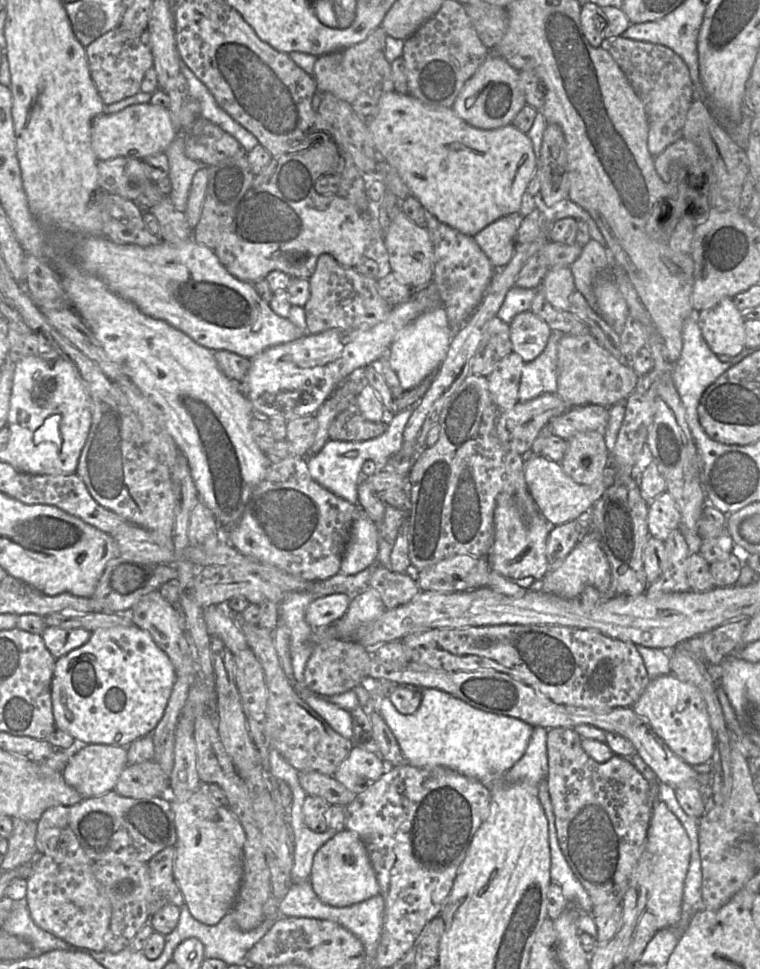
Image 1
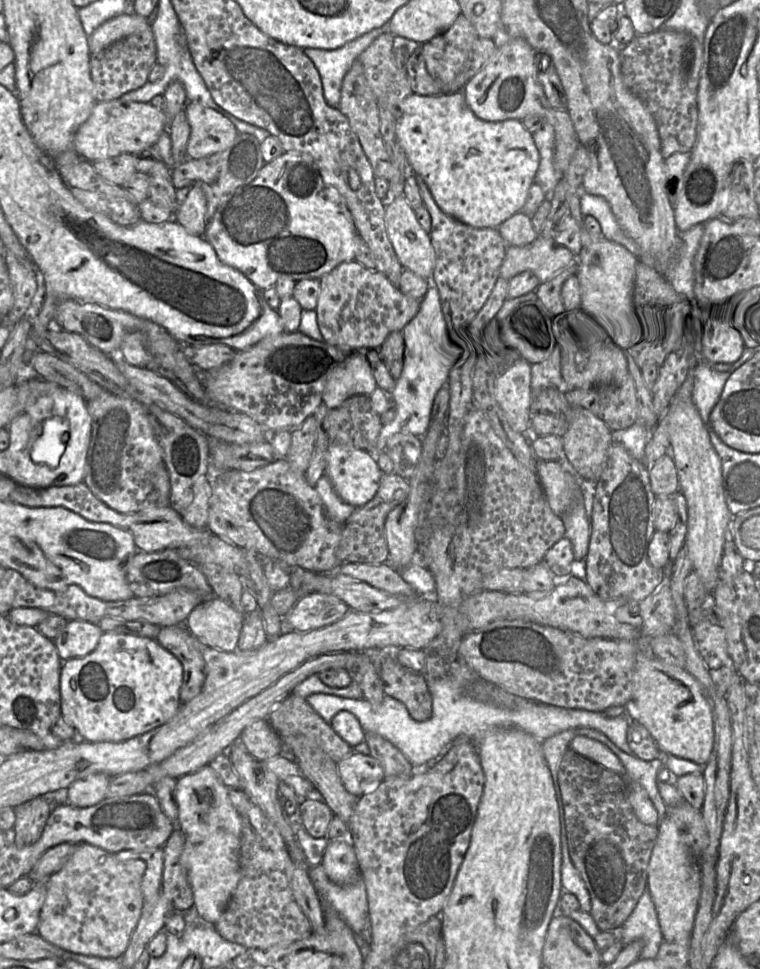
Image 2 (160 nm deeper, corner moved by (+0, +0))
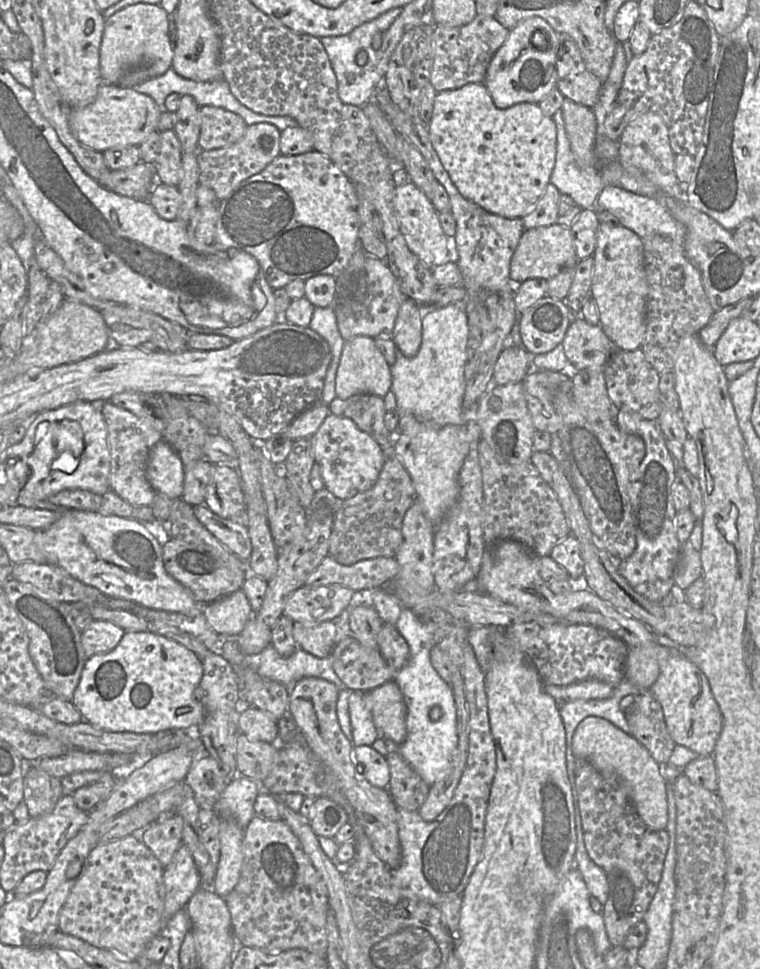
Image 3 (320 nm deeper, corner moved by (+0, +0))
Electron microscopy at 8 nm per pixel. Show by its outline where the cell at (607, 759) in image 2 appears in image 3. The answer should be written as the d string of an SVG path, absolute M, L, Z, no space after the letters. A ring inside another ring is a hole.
M590 716L575 729L572 752L580 760L589 762L609 780L614 780L627 793L642 821L655 829L665 829L667 813L667 780L662 776L660 763L631 734L611 722Z

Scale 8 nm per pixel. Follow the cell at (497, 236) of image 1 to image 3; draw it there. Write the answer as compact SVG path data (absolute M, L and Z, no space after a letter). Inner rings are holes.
M548 183L542 196L532 209L521 219L524 229L543 227L555 224L558 219L558 202L561 194L551 183Z

